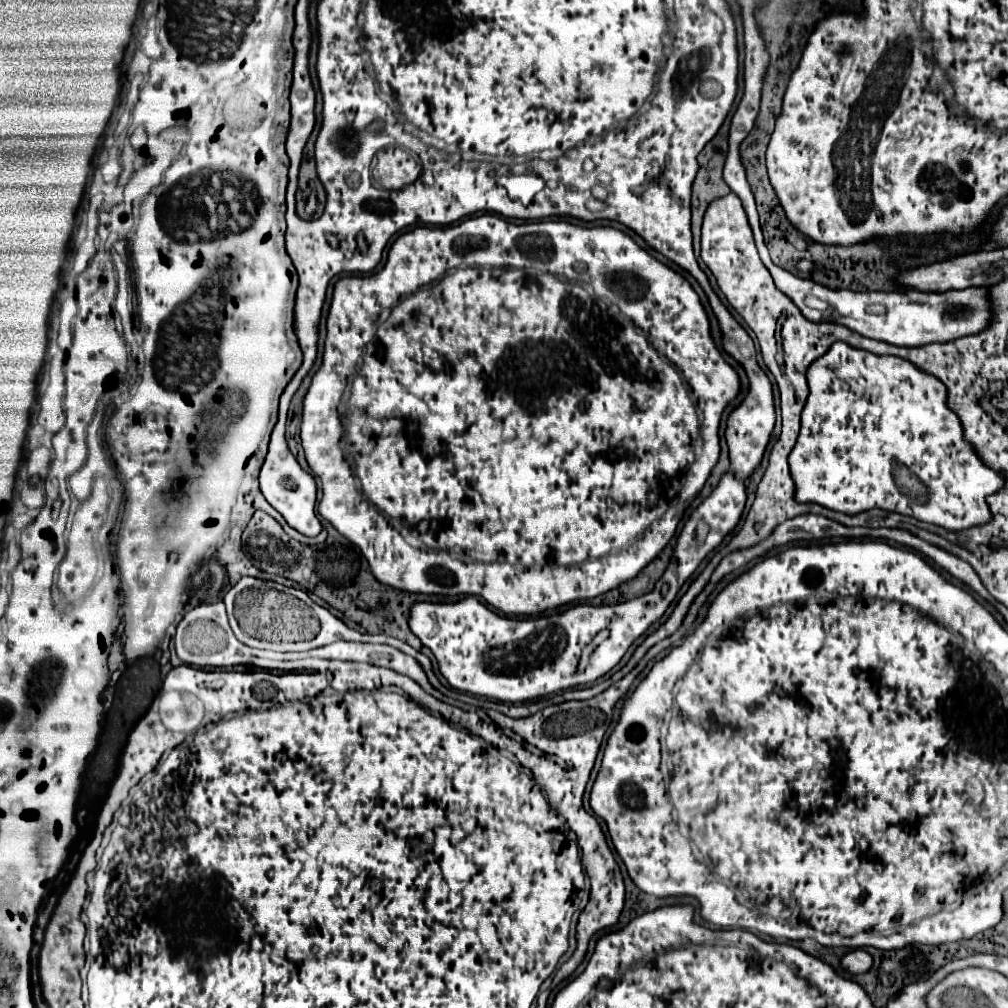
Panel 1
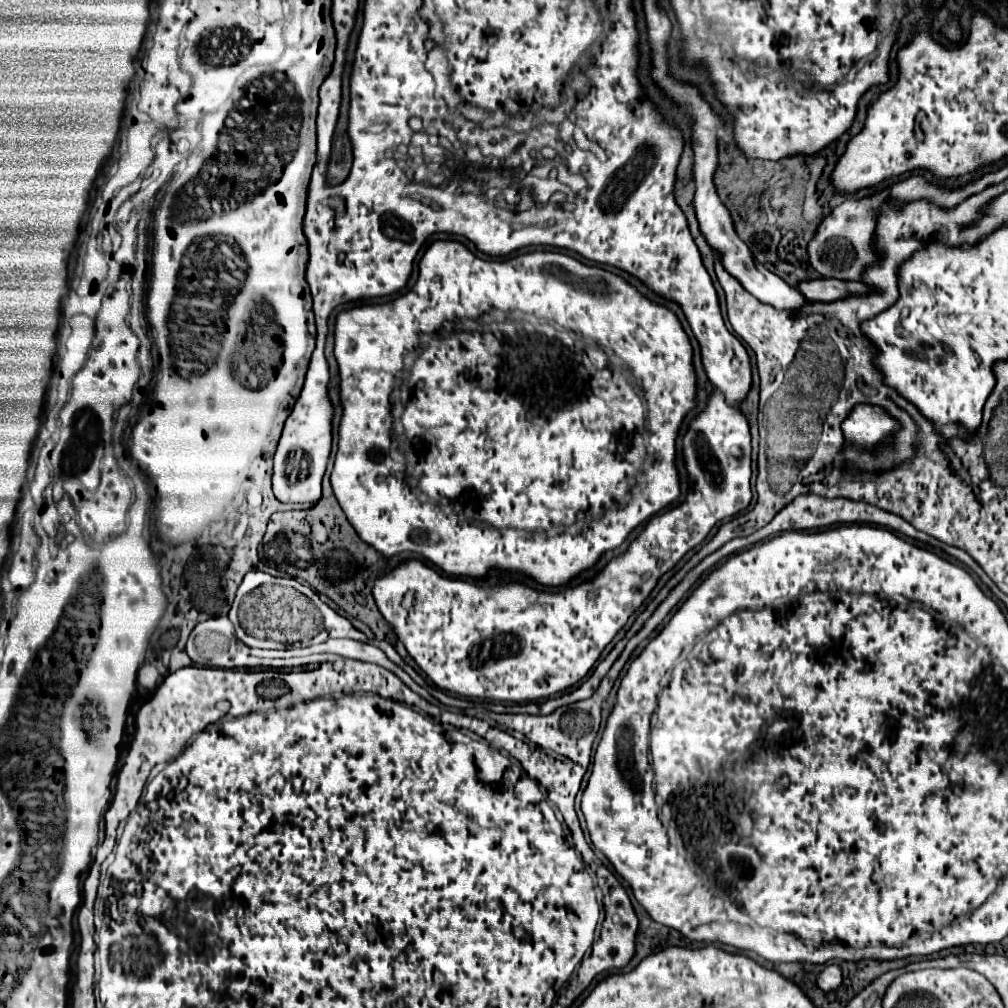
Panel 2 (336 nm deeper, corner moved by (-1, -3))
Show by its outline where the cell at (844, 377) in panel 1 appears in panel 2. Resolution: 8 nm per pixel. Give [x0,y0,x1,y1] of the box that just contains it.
[842,406,898,448]

